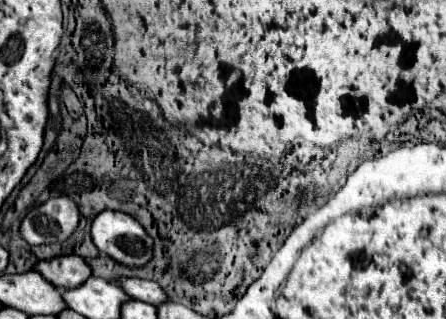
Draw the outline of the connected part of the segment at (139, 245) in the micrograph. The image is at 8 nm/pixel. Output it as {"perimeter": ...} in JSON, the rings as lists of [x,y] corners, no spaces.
{"perimeter":[[[121,211],[99,213],[91,223],[91,239],[101,253],[131,267],[143,267],[153,255],[153,241],[145,229]]]}

